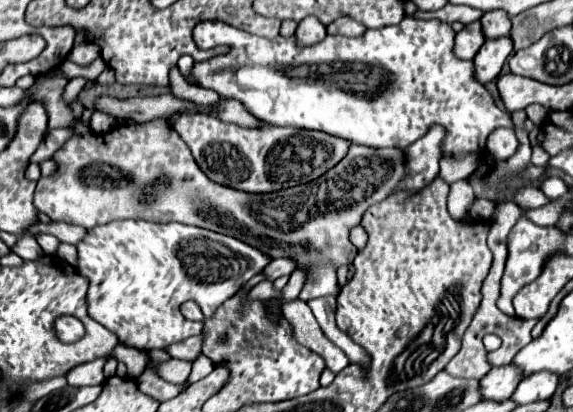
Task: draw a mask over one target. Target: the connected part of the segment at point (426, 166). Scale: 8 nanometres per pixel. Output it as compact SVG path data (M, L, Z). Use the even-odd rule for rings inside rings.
M432 125L422 139L418 139L406 149L408 173L406 179L398 185L398 189L418 191L438 175L438 161L442 157L444 135L446 129L442 125Z

